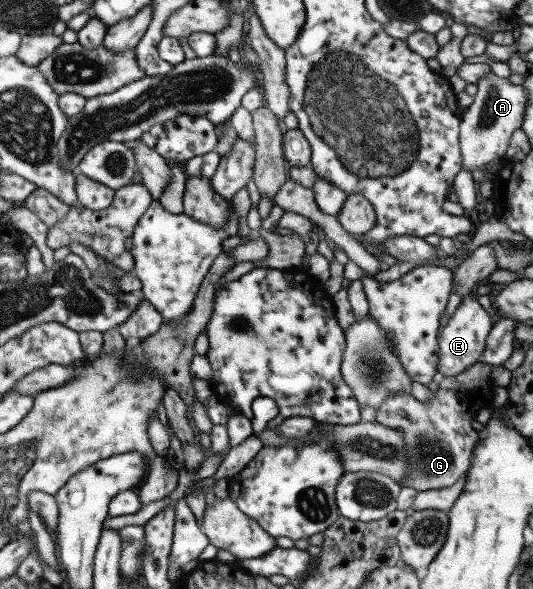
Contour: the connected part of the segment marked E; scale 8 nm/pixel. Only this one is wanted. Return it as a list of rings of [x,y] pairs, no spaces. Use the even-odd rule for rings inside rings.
[[[474,293],[463,296],[460,304],[443,325],[441,334],[436,336],[438,339],[436,365],[438,377],[457,375],[477,362],[484,350],[486,337],[493,323],[494,318],[489,317],[489,314],[483,310]]]

